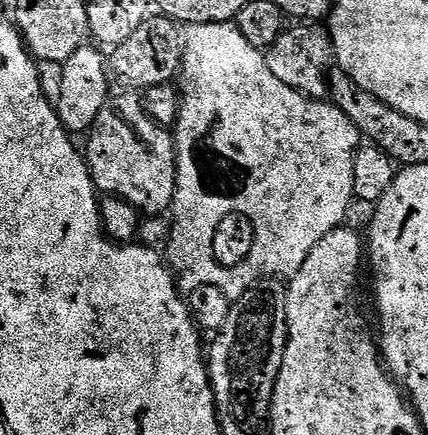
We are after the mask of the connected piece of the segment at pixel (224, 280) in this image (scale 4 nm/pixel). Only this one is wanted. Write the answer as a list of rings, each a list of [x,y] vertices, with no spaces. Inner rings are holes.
[[[229,22],[224,24],[196,24],[189,29],[190,37],[185,37],[184,47],[182,49],[182,65],[180,67],[180,81],[182,80],[182,86],[180,85],[180,99],[178,102],[178,116],[177,120],[172,127],[172,135],[174,137],[174,154],[176,158],[176,194],[174,195],[174,206],[172,209],[172,227],[170,229],[170,238],[168,241],[168,249],[170,248],[170,256],[168,252],[168,264],[175,273],[182,272],[182,276],[187,280],[190,286],[204,285],[214,286],[217,290],[222,291],[229,301],[233,302],[238,299],[239,296],[243,296],[246,289],[251,287],[259,278],[289,278],[294,276],[300,270],[300,266],[304,266],[304,258],[308,258],[308,254],[312,254],[312,246],[316,246],[316,242],[320,242],[320,238],[327,236],[332,230],[343,227],[347,223],[346,215],[350,212],[350,203],[355,203],[356,197],[354,194],[354,183],[352,182],[352,166],[354,165],[354,155],[357,154],[360,147],[360,133],[356,125],[348,118],[346,112],[341,112],[332,102],[323,102],[318,98],[311,98],[308,96],[301,96],[296,90],[292,90],[292,86],[284,86],[284,82],[280,82],[280,78],[276,78],[276,74],[272,74],[272,70],[268,70],[266,65],[266,57],[259,49],[252,46],[252,42],[248,42],[248,38],[244,38],[244,34],[240,34],[237,23]],[[228,218],[244,218],[250,226],[250,232],[252,232],[252,244],[250,244],[250,250],[246,252],[246,256],[242,260],[238,260],[238,268],[234,268],[234,272],[222,272],[220,268],[216,268],[216,264],[212,264],[210,260],[210,254],[214,252],[214,240],[216,240],[216,234],[218,234],[218,228],[224,224],[224,220]]]

